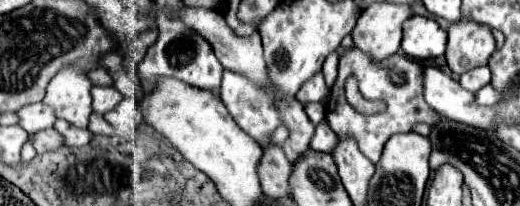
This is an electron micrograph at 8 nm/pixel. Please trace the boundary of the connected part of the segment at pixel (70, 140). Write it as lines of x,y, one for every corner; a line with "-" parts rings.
59,119
55,123
55,129
65,137
65,145
67,147
85,147
91,139
93,139
93,133
89,129
81,129
81,127
75,127
71,125
69,121
65,119

